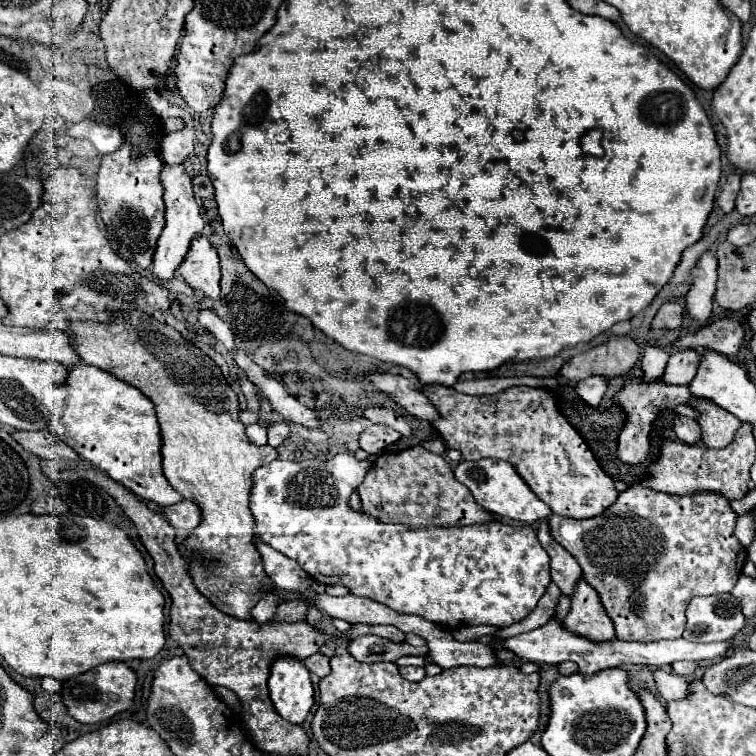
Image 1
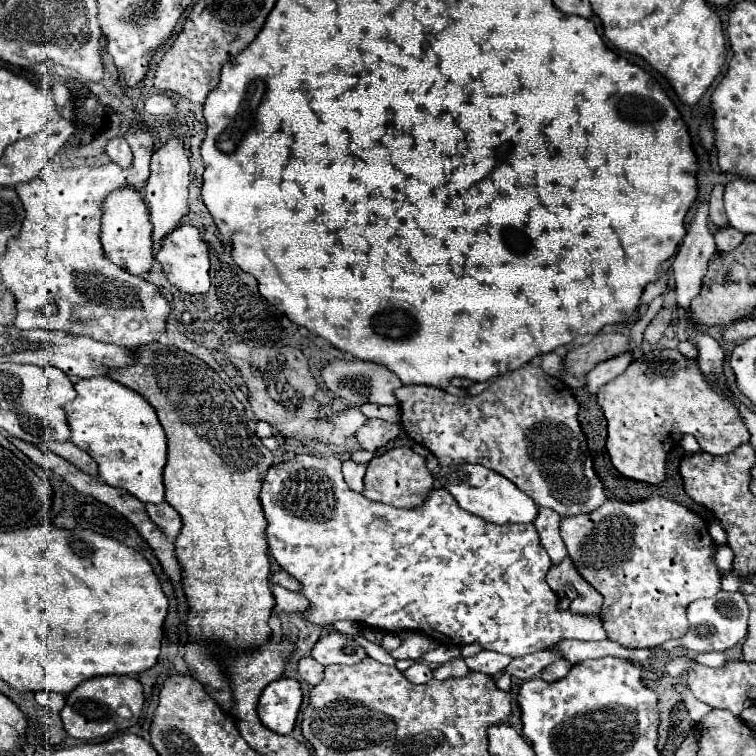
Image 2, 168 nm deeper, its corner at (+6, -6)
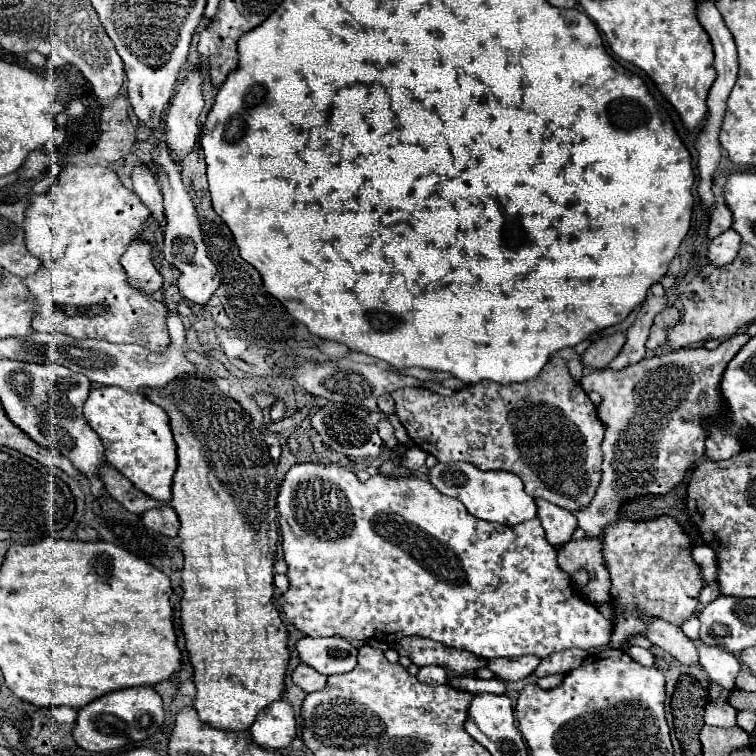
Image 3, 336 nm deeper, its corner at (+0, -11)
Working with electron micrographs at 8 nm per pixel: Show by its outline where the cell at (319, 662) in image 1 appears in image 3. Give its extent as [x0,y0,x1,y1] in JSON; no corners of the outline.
[293,664,327,692]

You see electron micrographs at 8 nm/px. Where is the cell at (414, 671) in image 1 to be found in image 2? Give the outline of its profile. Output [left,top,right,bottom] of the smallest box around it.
[405,661,433,683]

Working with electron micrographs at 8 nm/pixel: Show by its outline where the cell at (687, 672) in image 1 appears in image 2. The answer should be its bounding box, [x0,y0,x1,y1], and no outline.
[695,653,727,667]

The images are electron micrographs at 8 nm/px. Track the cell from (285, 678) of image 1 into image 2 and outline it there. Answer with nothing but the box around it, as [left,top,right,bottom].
[257,679,301,735]

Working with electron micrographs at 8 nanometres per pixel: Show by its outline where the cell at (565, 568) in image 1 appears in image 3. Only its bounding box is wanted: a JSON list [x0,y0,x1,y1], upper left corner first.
[537,500,577,548]

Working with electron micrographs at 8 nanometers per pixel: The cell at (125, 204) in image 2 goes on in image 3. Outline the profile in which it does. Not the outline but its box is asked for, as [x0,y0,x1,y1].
[121,236,163,294]

